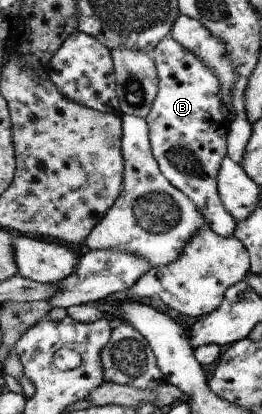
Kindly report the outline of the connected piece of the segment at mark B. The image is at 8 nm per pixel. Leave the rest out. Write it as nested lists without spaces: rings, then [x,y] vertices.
[[[166,36],[156,47],[153,49],[151,53],[152,59],[155,61],[156,64],[156,71],[159,77],[159,86],[158,86],[158,93],[155,97],[155,100],[152,104],[151,112],[146,116],[146,121],[148,122],[149,127],[149,138],[153,153],[153,158],[157,161],[159,170],[161,174],[171,183],[177,190],[180,190],[182,193],[185,193],[195,206],[197,210],[203,215],[203,218],[209,223],[208,227],[220,237],[229,238],[230,236],[234,235],[236,231],[236,221],[231,218],[231,215],[224,209],[222,202],[220,201],[218,195],[218,174],[220,171],[220,164],[222,160],[228,156],[227,154],[227,139],[228,139],[228,132],[230,129],[230,124],[232,121],[224,114],[224,104],[222,101],[222,94],[221,94],[221,83],[219,79],[216,77],[214,72],[203,63],[202,59],[196,56],[193,52],[189,51],[189,49],[185,49],[184,46],[181,46],[172,36]]]

